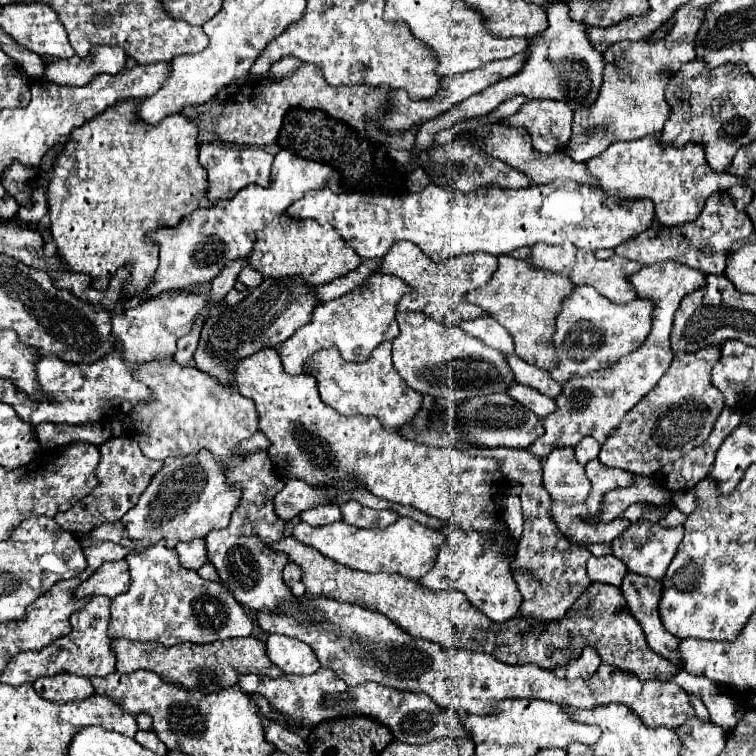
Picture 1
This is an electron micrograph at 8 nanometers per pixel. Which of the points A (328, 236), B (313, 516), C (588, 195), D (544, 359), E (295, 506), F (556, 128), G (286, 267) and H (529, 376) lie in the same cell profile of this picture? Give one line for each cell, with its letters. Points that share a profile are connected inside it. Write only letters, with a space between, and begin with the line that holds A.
A G
B
C
D
E
F
H

